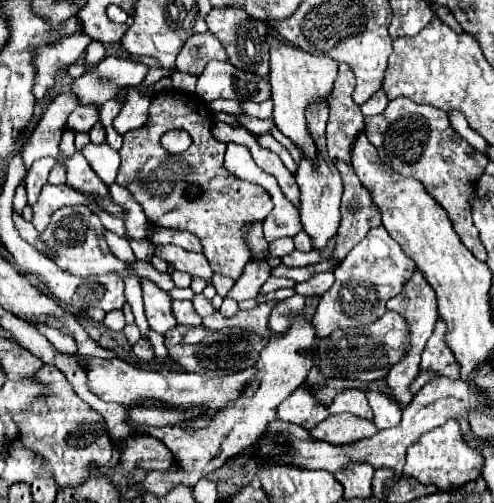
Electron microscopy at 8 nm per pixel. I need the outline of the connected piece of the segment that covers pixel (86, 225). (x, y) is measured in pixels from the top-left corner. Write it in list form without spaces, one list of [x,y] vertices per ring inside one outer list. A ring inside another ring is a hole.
[[[82,205],[82,225],[48,225],[46,231],[40,233],[40,239],[44,241],[46,249],[56,257],[54,263],[56,263],[60,269],[64,269],[64,271],[68,271],[68,273],[72,273],[72,275],[76,275],[76,277],[104,275],[104,273],[118,273],[120,277],[138,275],[138,277],[148,277],[148,279],[152,279],[160,289],[169,291],[168,293],[172,300],[192,300],[195,293],[190,287],[183,289],[174,288],[174,281],[172,281],[170,273],[160,273],[160,271],[156,271],[148,261],[124,263],[124,261],[116,259],[116,257],[110,253],[110,249],[108,249],[108,245],[106,245],[102,233],[104,233],[104,227],[102,227],[100,219],[98,219],[96,215],[92,215],[92,211],[90,211],[88,207]]]

